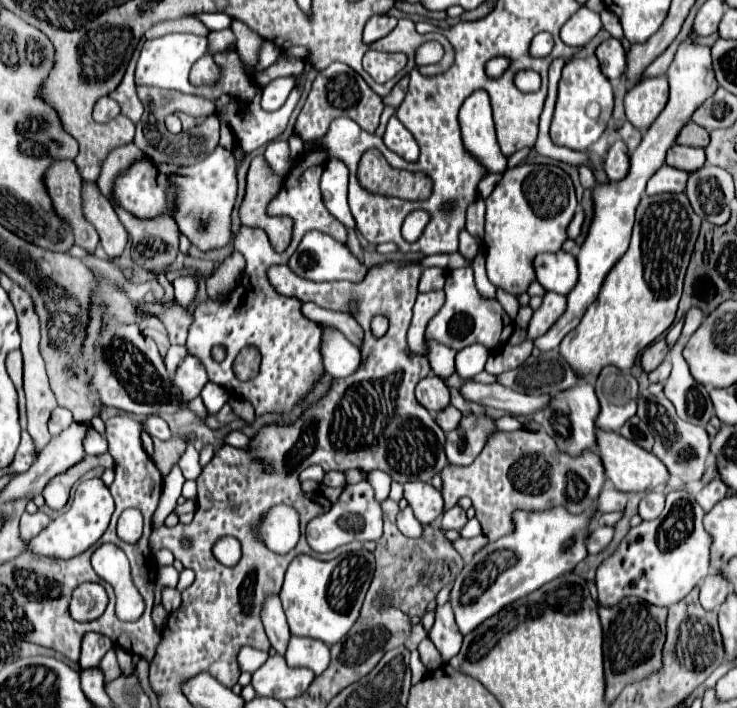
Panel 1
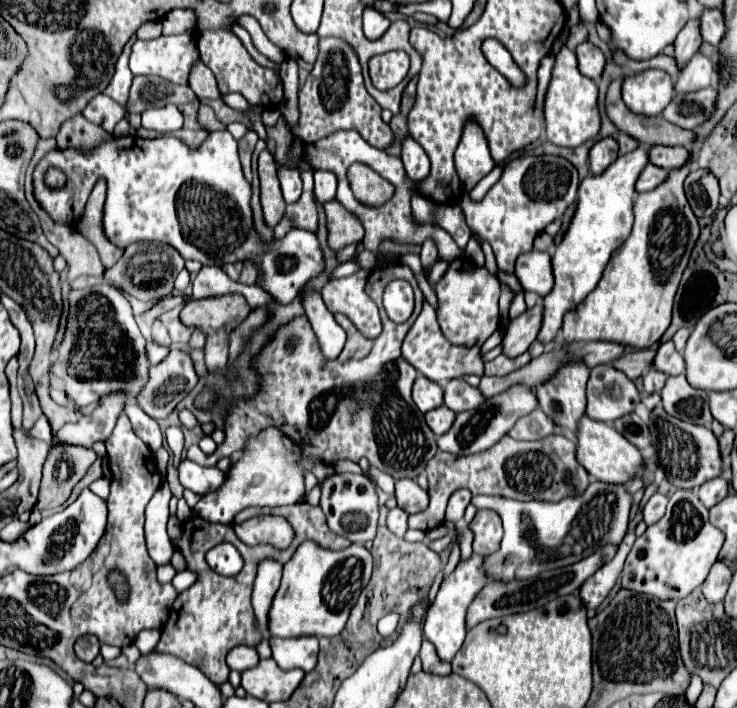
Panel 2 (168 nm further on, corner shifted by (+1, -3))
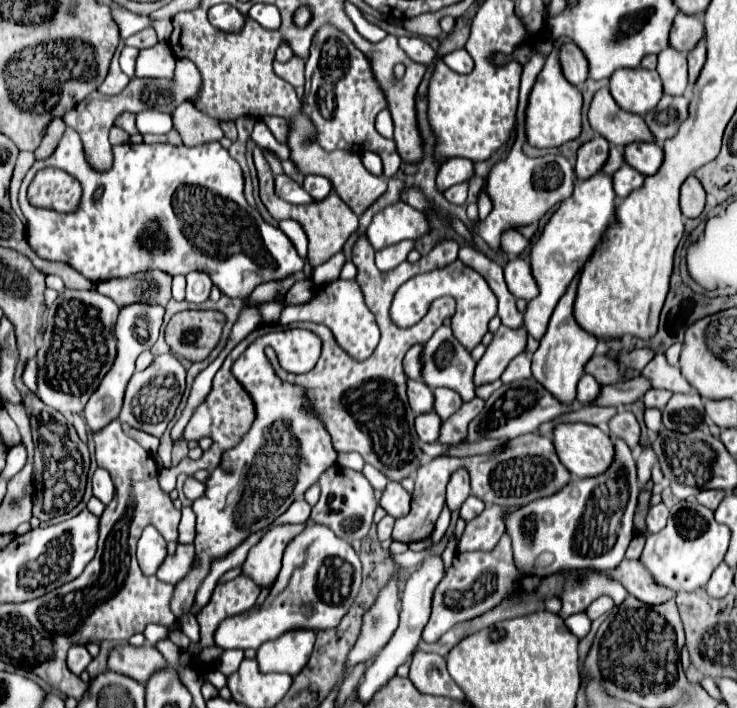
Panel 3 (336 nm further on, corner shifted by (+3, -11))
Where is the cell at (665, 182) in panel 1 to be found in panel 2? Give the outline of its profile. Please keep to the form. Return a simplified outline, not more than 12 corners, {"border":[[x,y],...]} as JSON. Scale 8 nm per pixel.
{"border":[[647,164],[635,182],[637,192],[649,192],[667,178],[667,170]]}

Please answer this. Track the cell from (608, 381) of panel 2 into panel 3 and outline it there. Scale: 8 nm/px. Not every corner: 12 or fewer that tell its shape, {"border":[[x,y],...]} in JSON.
{"border":[[585,374],[577,386],[577,400],[593,404],[601,394],[601,384]]}

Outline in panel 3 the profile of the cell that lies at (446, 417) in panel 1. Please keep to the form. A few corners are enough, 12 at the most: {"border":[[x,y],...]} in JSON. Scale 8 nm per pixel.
{"border":[[435,412],[417,416],[421,442],[437,442],[441,418]]}

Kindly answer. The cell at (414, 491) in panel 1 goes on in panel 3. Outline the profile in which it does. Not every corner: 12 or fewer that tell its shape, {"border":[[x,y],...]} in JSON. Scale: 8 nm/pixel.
{"border":[[389,482],[379,504],[389,516],[411,510],[411,494],[399,482]]}

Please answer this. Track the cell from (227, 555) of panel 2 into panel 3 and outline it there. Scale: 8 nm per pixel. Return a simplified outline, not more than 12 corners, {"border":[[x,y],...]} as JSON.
{"border":[[305,524],[271,528],[241,566],[261,590],[271,588],[287,544]]}

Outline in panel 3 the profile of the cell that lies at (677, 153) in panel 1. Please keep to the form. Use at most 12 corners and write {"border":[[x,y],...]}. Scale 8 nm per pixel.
{"border":[[653,142],[629,144],[625,162],[645,176],[663,164],[663,148]]}

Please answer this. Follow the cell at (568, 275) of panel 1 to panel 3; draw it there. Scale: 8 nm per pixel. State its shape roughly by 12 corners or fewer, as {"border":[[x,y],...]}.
{"border":[[527,258],[509,260],[505,282],[515,298],[533,300],[539,286]]}

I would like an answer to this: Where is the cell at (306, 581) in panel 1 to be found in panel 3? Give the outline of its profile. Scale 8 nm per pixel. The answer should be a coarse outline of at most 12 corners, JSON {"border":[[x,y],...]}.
{"border":[[309,524],[261,606],[219,648],[337,628],[359,594],[353,546]]}

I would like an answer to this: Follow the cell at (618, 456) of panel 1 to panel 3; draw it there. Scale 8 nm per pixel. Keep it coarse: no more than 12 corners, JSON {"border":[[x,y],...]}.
{"border":[[591,424],[553,432],[563,466],[577,478],[603,474],[613,440]]}

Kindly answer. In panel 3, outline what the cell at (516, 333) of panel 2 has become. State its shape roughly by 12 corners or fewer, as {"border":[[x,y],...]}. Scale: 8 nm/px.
{"border":[[501,326],[477,362],[475,384],[497,380],[527,348],[525,326]]}

